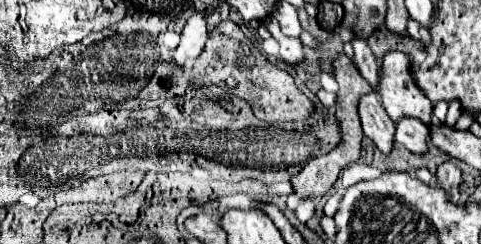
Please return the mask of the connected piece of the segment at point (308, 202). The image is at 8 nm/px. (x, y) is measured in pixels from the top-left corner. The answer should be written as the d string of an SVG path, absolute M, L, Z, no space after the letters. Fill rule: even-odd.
M303 198L303 200L299 202L299 206L295 208L297 218L299 218L301 222L307 222L309 218L313 218L313 214L315 214L315 206L317 206L315 198Z

